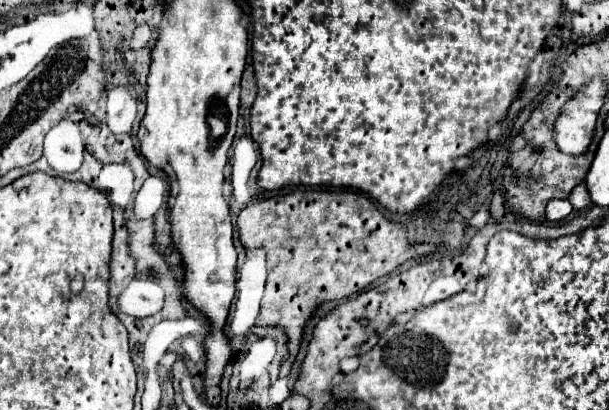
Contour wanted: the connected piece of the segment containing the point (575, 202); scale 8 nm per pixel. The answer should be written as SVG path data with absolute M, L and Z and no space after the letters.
M580 182L580 184L574 186L574 190L572 190L572 194L568 196L568 200L570 200L570 204L572 204L576 210L586 208L586 206L592 204L592 200L590 200L590 196L588 196L588 188L586 188L584 182Z

